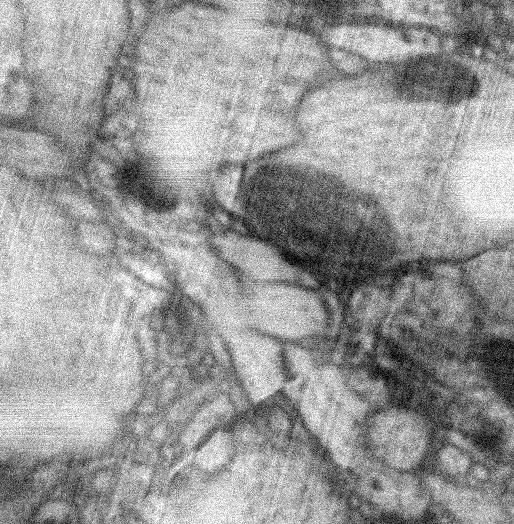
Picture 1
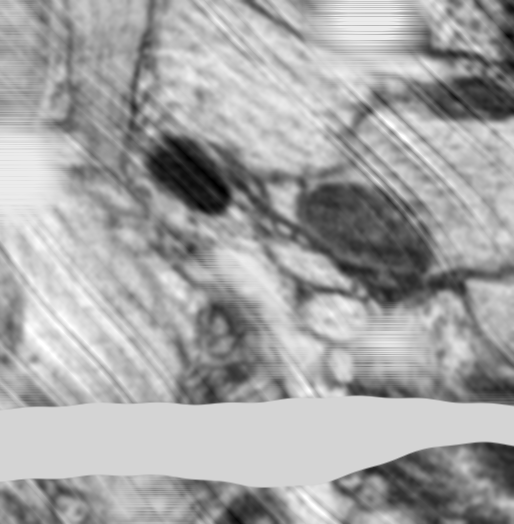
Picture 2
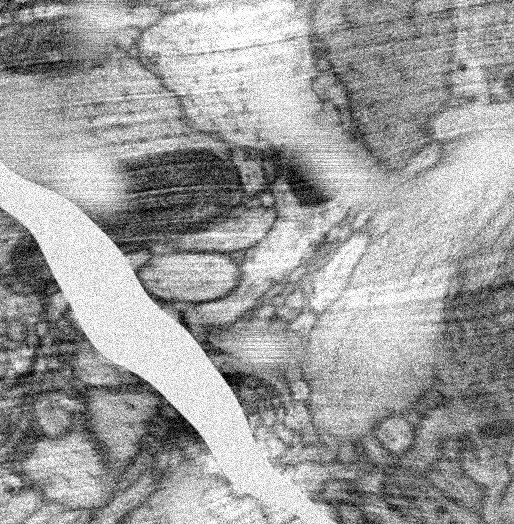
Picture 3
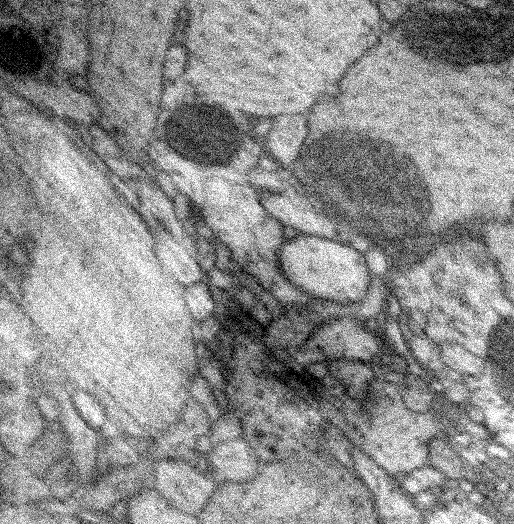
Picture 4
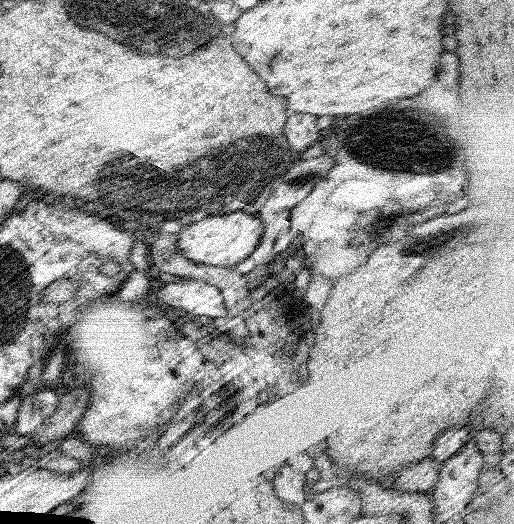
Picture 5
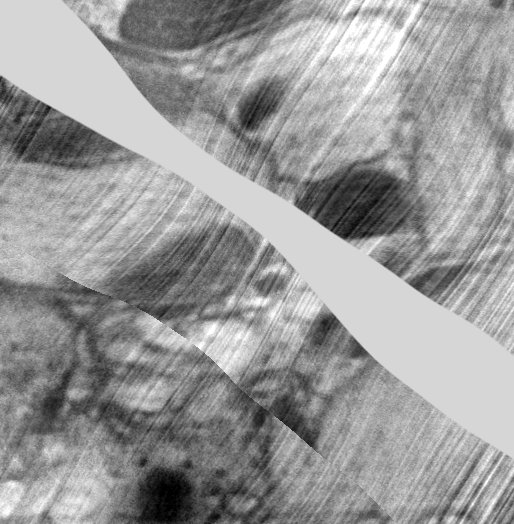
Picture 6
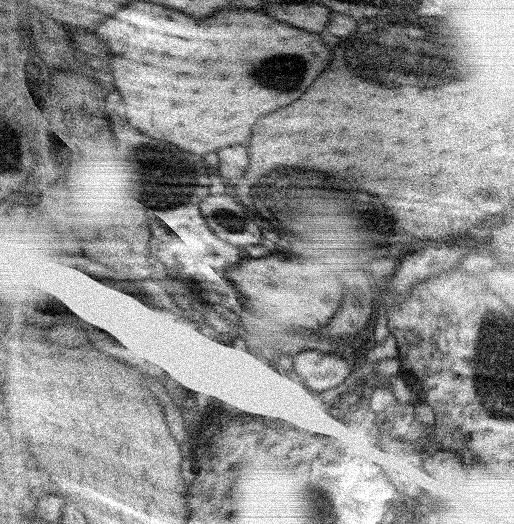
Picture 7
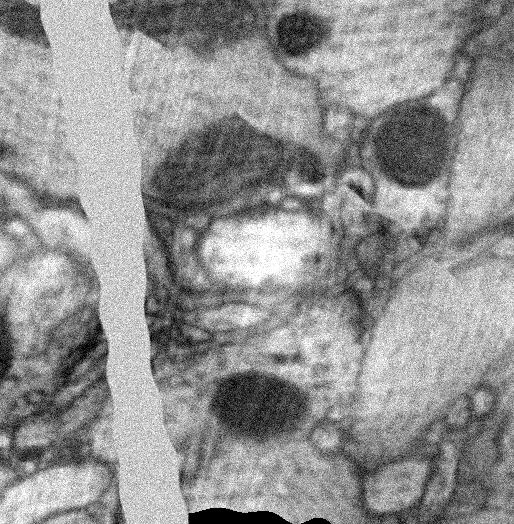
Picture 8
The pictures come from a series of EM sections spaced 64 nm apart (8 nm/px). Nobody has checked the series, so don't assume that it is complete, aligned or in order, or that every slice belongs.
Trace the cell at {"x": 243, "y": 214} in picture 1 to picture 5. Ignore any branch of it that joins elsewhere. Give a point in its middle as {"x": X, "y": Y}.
{"x": 301, "y": 135}

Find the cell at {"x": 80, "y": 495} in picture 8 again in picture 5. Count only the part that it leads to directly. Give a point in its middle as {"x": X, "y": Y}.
{"x": 18, "y": 499}

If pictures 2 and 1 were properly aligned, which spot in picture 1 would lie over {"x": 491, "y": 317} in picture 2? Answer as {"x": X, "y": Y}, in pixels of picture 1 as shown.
{"x": 489, "y": 278}

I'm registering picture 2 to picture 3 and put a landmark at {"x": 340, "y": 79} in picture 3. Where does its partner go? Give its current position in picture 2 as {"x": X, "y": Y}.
{"x": 134, "y": 80}

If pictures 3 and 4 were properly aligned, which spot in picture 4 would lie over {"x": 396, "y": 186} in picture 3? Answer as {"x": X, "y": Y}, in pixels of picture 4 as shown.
{"x": 131, "y": 163}

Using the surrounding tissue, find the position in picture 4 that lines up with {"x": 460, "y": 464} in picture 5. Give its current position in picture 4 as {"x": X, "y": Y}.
{"x": 81, "y": 435}

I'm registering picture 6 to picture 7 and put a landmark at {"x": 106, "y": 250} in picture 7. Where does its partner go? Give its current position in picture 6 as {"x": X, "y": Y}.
{"x": 472, "y": 239}

